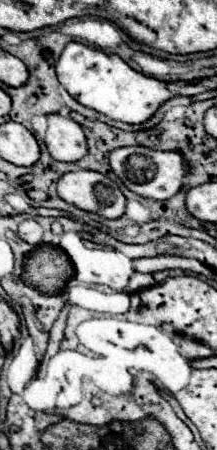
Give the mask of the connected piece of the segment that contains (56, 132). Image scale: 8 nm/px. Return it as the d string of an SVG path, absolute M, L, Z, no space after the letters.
M48 115L48 131L44 143L56 161L78 161L86 155L84 131L70 117Z

